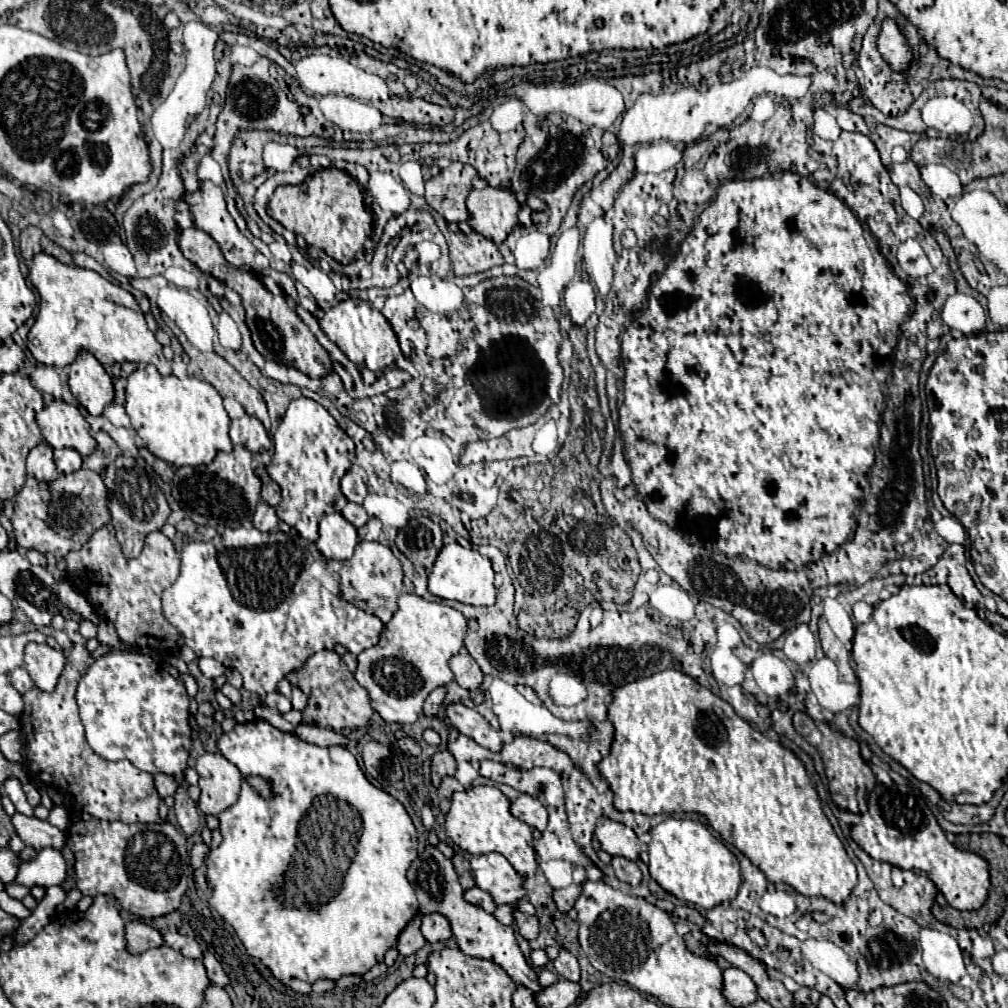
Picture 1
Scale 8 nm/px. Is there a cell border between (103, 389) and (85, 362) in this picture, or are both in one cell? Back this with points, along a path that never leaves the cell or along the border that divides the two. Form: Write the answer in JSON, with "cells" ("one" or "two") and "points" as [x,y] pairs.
{"cells":"one","points":[[101,392],[83,376]]}

